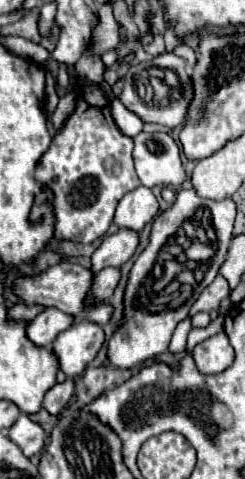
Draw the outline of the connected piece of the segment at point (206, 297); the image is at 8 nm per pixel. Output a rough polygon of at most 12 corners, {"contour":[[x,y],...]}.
{"contour":[[216,276],[198,296],[189,316],[210,312],[228,296],[228,282]]}

